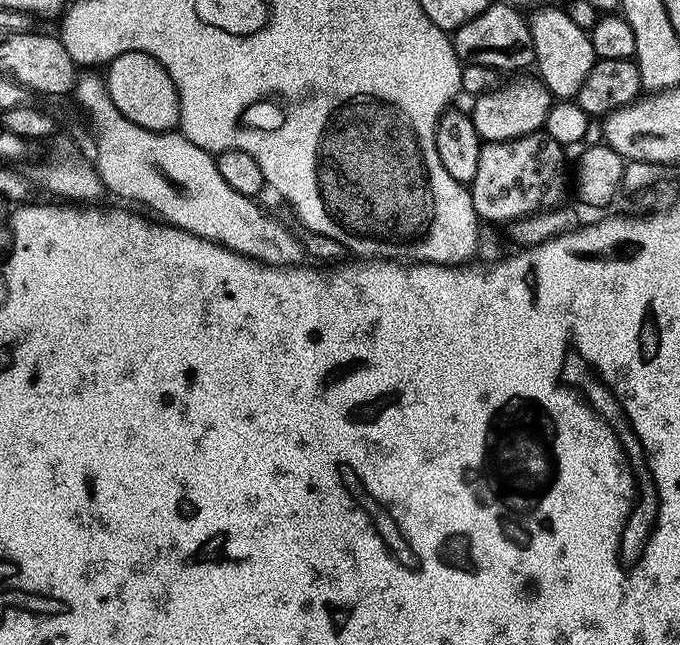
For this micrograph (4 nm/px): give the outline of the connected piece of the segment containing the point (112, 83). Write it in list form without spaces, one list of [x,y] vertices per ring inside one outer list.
[[[127,52],[118,54],[106,65],[108,93],[116,109],[134,126],[142,126],[151,132],[171,132],[180,122],[178,90],[166,74],[166,70],[150,54]]]

